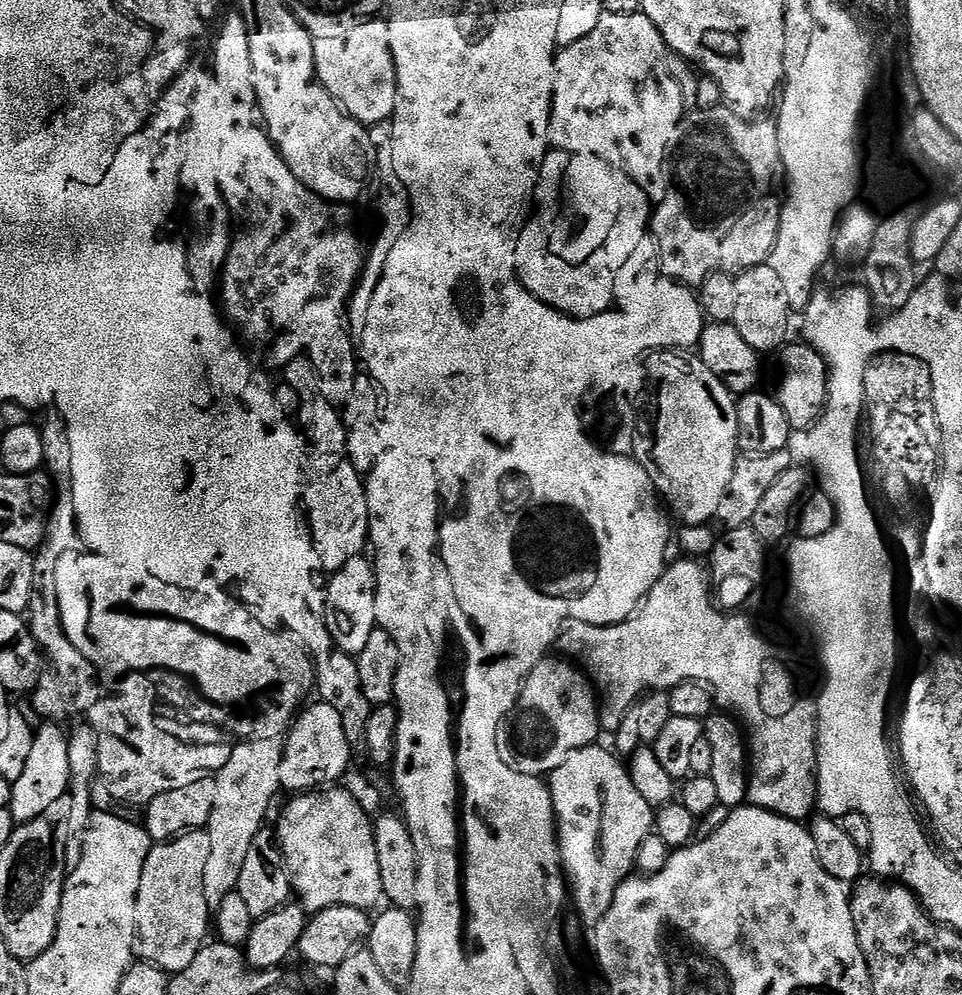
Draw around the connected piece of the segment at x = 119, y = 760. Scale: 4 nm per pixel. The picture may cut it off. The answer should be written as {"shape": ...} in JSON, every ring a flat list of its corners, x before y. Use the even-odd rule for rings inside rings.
{"shape":[[152,717,132,720,132,724,124,724,124,728,112,728,112,724,104,728,104,720,100,720,100,725,94,729,99,775,108,779,108,792,114,799,146,806,170,790,182,790,207,779,210,760,222,764,230,760,224,748,186,746,171,731,163,732,158,724,157,717],[102,732,104,736,100,735]]}

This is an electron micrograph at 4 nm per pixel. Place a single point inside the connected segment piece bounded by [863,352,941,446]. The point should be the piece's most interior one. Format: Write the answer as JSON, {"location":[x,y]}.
{"location":[894,380]}

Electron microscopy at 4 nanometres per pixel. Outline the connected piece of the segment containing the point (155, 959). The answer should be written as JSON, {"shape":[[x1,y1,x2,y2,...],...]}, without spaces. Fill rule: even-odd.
{"shape":[[204,830,153,843,142,874,136,910,143,923,145,920,148,924,165,924,172,929,160,928,156,936,139,937,138,956,143,963,175,974,186,970,194,962,194,954,204,947,210,936,210,909,204,889,204,871,209,858,210,838]]}

